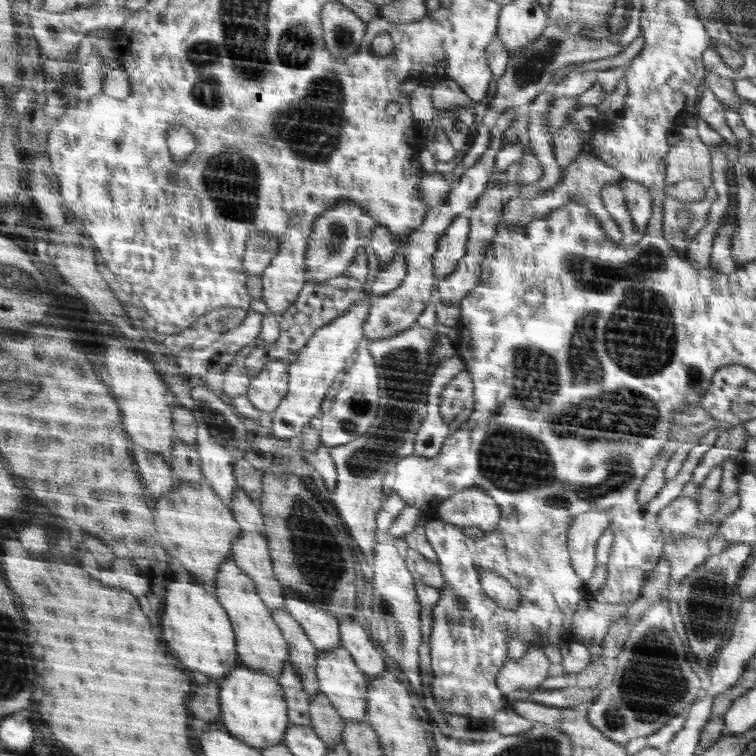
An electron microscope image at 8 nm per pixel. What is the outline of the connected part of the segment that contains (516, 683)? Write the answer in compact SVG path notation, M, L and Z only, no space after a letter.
M530 646L520 660L508 660L496 676L498 688L507 695L535 690L548 678L549 660L541 646Z

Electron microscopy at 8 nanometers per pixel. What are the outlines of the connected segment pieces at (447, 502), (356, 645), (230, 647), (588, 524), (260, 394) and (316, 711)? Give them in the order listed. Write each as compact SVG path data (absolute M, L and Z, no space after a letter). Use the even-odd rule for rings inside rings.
M470 487L460 489L439 503L435 518L459 527L476 525L489 533L497 528L500 509L483 490Z
M357 618L340 619L339 633L341 645L348 650L357 662L358 668L362 670L369 681L386 672L386 660L378 645L364 631Z
M179 570L167 582L164 592L164 636L166 644L176 652L178 660L190 670L198 670L202 676L217 682L230 676L241 664L237 637L229 615L217 600L214 588L198 582L190 572Z
M590 511L578 515L575 520L568 532L569 561L574 572L587 581L597 567L597 540L609 526L611 516L608 511Z
M267 361L258 376L250 380L248 400L262 412L274 412L280 400L286 396L289 382L289 362Z
M320 692L311 696L308 712L309 726L312 727L318 738L325 742L327 748L342 743L345 720L339 716L339 712L324 693Z

